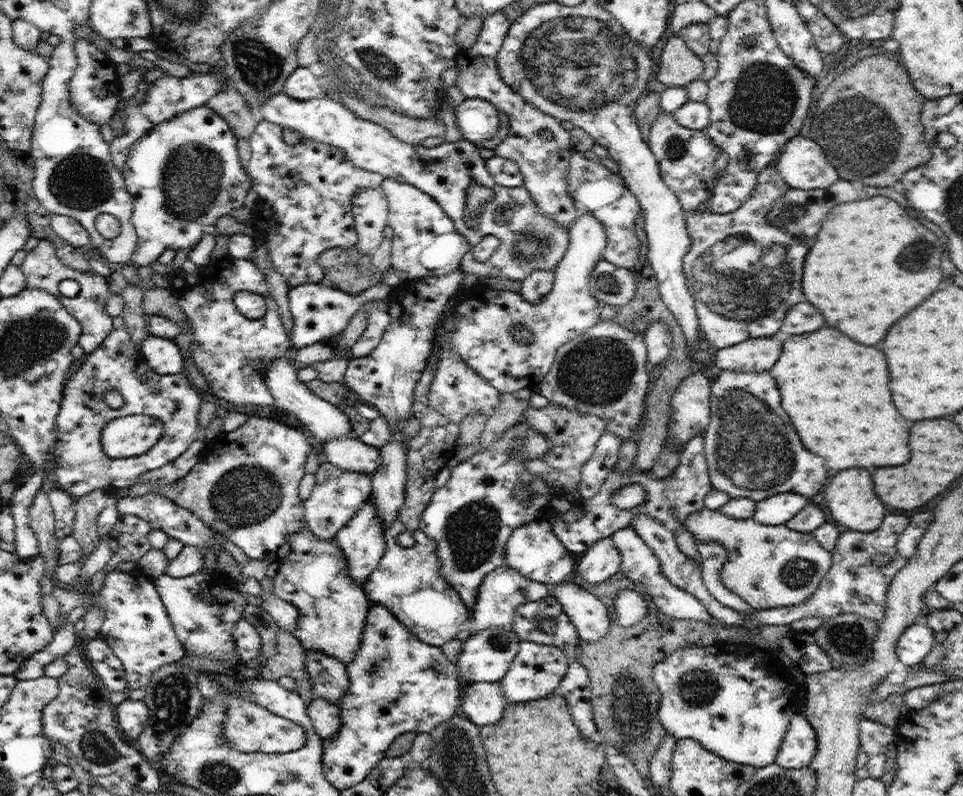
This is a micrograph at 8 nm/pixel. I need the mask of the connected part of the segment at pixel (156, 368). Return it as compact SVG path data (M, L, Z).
M150 333L140 346L142 357L153 372L174 375L184 372L184 358L175 340L168 340Z

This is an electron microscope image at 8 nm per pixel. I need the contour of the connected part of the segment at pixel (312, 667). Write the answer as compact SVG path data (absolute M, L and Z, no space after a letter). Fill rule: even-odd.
M306 649L306 674L312 682L312 692L340 706L350 680L342 661L326 655L324 651Z

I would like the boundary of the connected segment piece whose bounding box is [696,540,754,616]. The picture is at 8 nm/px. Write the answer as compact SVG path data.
M697 540L696 546L698 546L698 556L702 560L702 580L710 594L724 606L734 608L736 612L744 613L744 616L752 616L754 608L734 591L726 588L722 582L721 570L726 562L726 549L722 547L722 543Z

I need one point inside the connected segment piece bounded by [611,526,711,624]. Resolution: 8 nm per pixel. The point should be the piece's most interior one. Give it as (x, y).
(639, 563)

